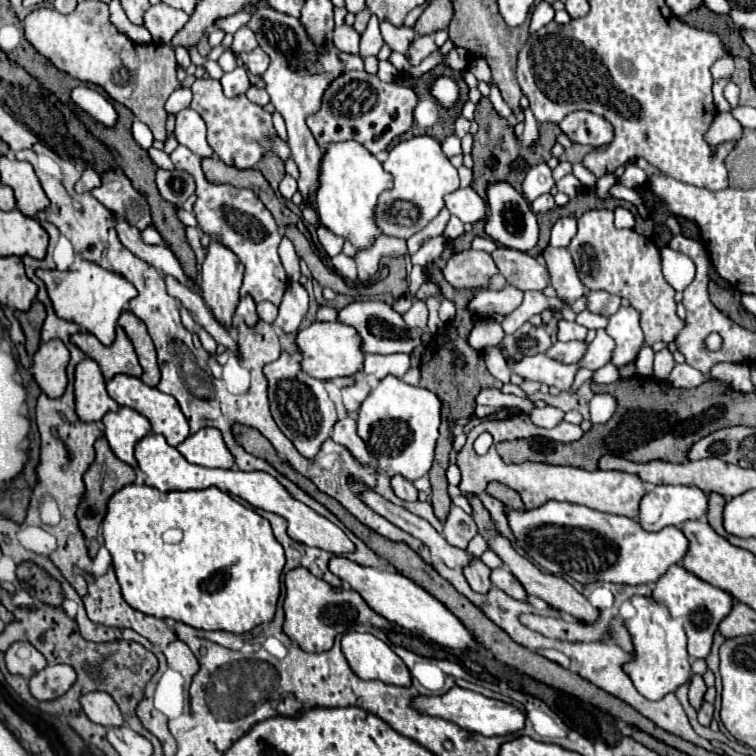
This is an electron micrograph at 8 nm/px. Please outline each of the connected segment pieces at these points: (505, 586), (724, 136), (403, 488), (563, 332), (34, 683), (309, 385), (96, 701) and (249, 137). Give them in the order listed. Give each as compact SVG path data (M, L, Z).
M491 569L491 581L505 593L509 593L511 597L519 599L519 601L525 601L527 599L527 593L525 589L521 587L521 583L507 571L507 569Z
M719 113L713 121L713 125L709 127L707 133L707 141L717 145L721 141L731 141L731 139L739 139L743 135L743 125L731 115L731 113Z
M393 477L393 491L403 501L417 501L417 489L411 481L405 481L403 477Z
M559 321L559 333L557 333L557 339L559 341L583 341L587 335L587 329L577 325L575 321L569 323L569 321Z
M57 663L57 665L47 665L45 669L37 671L31 679L29 679L29 687L31 687L31 695L47 701L47 699L57 699L63 693L67 693L67 689L75 683L75 669L71 665L65 663Z
M283 351L277 361L265 365L263 373L269 379L269 403L273 419L277 421L279 429L293 441L293 445L301 455L313 457L319 451L321 443L329 437L333 421L337 421L337 411L327 395L323 381L309 377L301 369L299 361L301 361L299 355Z
M91 691L91 693L85 693L81 697L81 707L83 711L87 713L87 717L93 721L93 723L99 723L99 725L123 725L123 715L117 707L117 703L113 701L113 697L105 691Z
M197 79L193 83L191 91L193 91L191 109L195 109L201 115L201 119L205 121L207 141L225 165L239 167L239 169L255 169L265 153L277 155L283 163L291 157L289 143L279 139L279 135L271 123L271 113L267 113L263 107L251 103L247 99L247 95L225 97L221 83L215 79Z

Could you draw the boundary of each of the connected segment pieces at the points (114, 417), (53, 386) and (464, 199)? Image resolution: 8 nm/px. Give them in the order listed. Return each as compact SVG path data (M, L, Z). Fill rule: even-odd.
M119 407L119 411L115 413L109 411L103 417L103 423L105 423L105 437L109 439L113 453L127 465L137 467L133 449L151 431L151 423L129 407Z
M53 339L49 343L41 343L39 351L35 353L33 363L33 377L43 389L47 397L61 397L67 387L67 363L71 359L69 349L61 339Z
M471 187L449 193L449 197L445 197L445 207L451 211L451 215L457 215L463 223L471 225L487 217L485 201Z

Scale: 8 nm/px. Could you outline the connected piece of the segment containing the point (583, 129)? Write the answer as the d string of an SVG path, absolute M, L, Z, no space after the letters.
M569 113L561 123L561 131L577 145L591 145L593 149L609 145L613 141L613 127L603 117L595 113Z

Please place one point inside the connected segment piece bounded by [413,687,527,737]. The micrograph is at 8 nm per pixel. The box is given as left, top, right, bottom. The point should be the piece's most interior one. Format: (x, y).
(472, 711)

